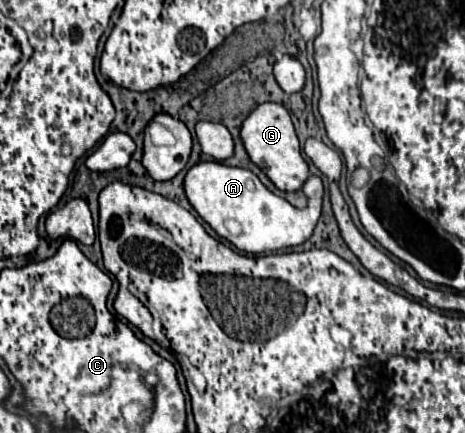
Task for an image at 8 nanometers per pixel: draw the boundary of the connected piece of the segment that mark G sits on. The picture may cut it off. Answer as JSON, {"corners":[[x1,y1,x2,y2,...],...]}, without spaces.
{"corners":[[274,102,260,104,244,120,240,136,242,136,242,142,246,146,250,160,276,184,276,188,280,188,284,192,296,192,304,186,304,182,310,176,310,168,308,168,306,160,302,158,294,124,284,106,274,104]]}

